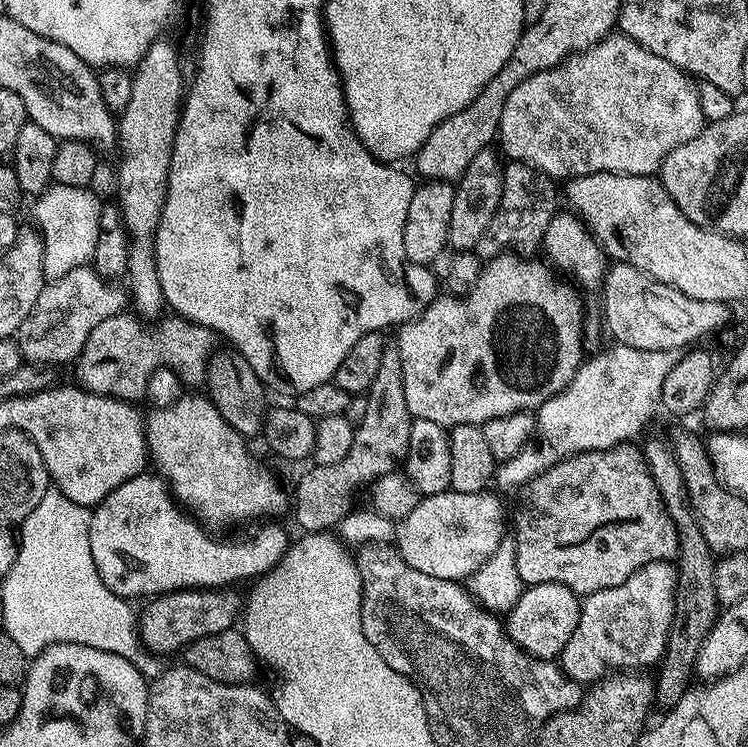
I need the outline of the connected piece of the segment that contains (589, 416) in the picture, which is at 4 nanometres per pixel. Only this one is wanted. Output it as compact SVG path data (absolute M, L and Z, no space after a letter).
M613 343L611 347L597 356L589 355L563 391L545 402L541 408L535 409L536 435L526 446L522 446L522 450L518 450L518 454L514 454L514 458L503 461L497 467L495 487L519 489L568 456L590 450L606 450L613 448L615 444L627 444L637 439L635 436L651 422L656 408L658 412L661 407L662 382L666 382L666 374L670 374L678 356L675 351L638 350L625 344Z

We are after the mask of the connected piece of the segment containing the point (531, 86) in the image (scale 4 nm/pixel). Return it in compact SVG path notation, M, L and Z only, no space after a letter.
M609 34L589 48L565 56L552 68L518 82L510 90L506 106L502 106L498 144L504 147L503 155L509 161L528 164L545 177L561 182L599 172L610 176L650 176L659 173L670 150L690 142L705 123L696 87L688 73L666 62L666 58L650 54L628 36Z

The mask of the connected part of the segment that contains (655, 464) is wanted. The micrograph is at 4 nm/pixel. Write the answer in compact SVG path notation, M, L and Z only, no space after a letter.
M652 440L643 445L644 461L648 463L650 474L660 491L662 502L676 526L679 536L680 551L676 564L676 597L674 598L674 618L670 622L668 641L664 647L664 655L658 661L660 673L654 676L654 704L657 709L667 710L678 706L689 688L694 684L696 659L702 650L702 642L716 625L718 615L718 601L712 582L714 567L714 553L709 548L706 538L702 538L702 530L692 516L692 509L688 507L687 493L684 482L680 478L680 470L676 467L673 453L667 443L659 444Z

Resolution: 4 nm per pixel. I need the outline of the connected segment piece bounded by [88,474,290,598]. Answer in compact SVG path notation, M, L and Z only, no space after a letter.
M141 474L122 482L122 486L118 486L103 502L95 505L92 512L88 531L90 554L94 554L94 566L102 582L115 596L153 598L163 596L165 592L220 590L225 586L232 586L235 580L251 581L269 572L286 554L290 535L288 536L287 530L280 526L264 528L254 535L252 540L238 544L222 544L218 540L211 540L195 519L181 511L159 475L148 475Z

